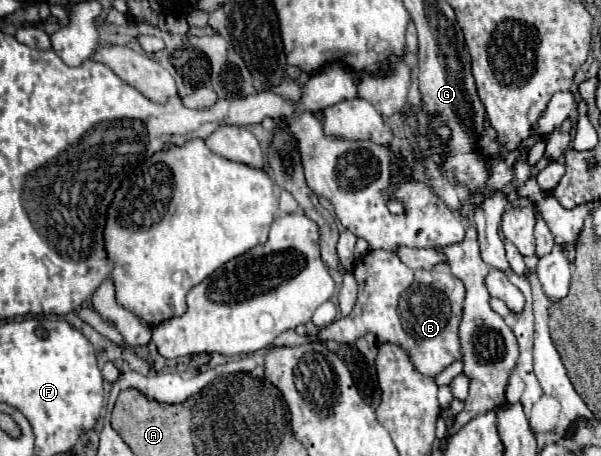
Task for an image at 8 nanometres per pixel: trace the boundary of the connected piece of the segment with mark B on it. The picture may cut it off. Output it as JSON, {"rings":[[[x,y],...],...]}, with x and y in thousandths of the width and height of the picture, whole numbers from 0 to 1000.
{"rings":[[[614,548],[594,575],[587,601],[597,623],[597,658],[577,697],[567,697],[527,728],[531,750],[557,746],[581,754],[597,737],[607,737],[607,728],[617,728],[631,750],[654,750],[684,772],[691,807],[710,825],[730,820],[767,781],[764,706],[770,697],[774,632],[740,575],[717,588],[684,592],[654,553]]]}

